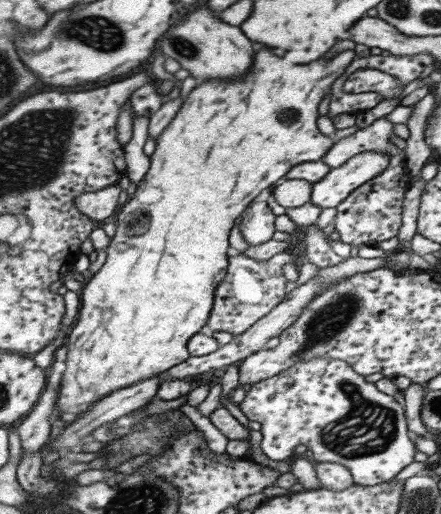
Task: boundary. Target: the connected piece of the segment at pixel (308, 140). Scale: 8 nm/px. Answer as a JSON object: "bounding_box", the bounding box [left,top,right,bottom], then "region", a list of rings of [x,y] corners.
{"bounding_box":[49,47,353,428],"region":[[[263,47],[263,49],[259,49],[255,53],[253,67],[249,69],[249,73],[243,79],[229,81],[229,83],[225,83],[225,81],[205,81],[199,87],[195,87],[184,98],[175,116],[159,133],[157,139],[154,140],[155,147],[154,152],[149,156],[150,165],[148,171],[137,182],[137,185],[130,190],[127,202],[123,204],[121,210],[117,213],[117,217],[115,217],[117,219],[116,230],[105,248],[106,256],[104,263],[97,272],[86,278],[86,284],[81,288],[81,304],[78,305],[76,313],[77,321],[75,320],[75,325],[71,327],[71,331],[67,335],[67,343],[65,343],[65,347],[67,347],[67,355],[64,361],[65,369],[63,369],[59,379],[57,404],[55,404],[53,412],[49,414],[50,425],[53,425],[63,415],[61,423],[63,423],[63,419],[65,419],[65,422],[61,427],[67,428],[81,413],[85,413],[101,397],[105,397],[113,391],[123,389],[123,387],[130,386],[131,383],[136,384],[139,379],[153,377],[169,369],[172,365],[179,364],[179,362],[190,356],[186,343],[190,337],[193,337],[205,325],[212,307],[214,289],[226,274],[228,256],[225,254],[225,251],[229,246],[227,235],[229,235],[229,231],[233,227],[233,221],[237,219],[238,215],[241,215],[241,211],[250,204],[251,199],[261,189],[269,188],[279,177],[283,177],[295,165],[320,161],[327,153],[327,149],[333,145],[334,140],[331,136],[323,135],[317,130],[317,106],[321,102],[323,95],[329,92],[331,83],[335,81],[335,78],[346,71],[347,65],[349,65],[353,57],[353,50],[343,51],[339,55],[335,55],[333,59],[329,59],[329,61],[317,59],[317,61],[311,61],[307,65],[291,65],[291,63],[283,63],[283,59],[271,55]]]}

